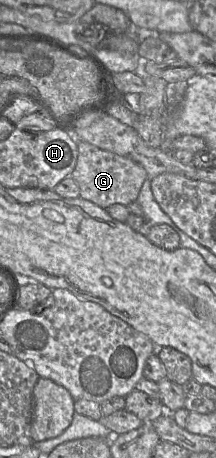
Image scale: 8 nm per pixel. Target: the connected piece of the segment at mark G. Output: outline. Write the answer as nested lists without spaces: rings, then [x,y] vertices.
[[[79,141],[77,162],[70,177],[79,186],[79,197],[107,209],[113,204],[129,205],[134,202],[147,178],[147,172],[130,158],[102,150],[88,142]]]

